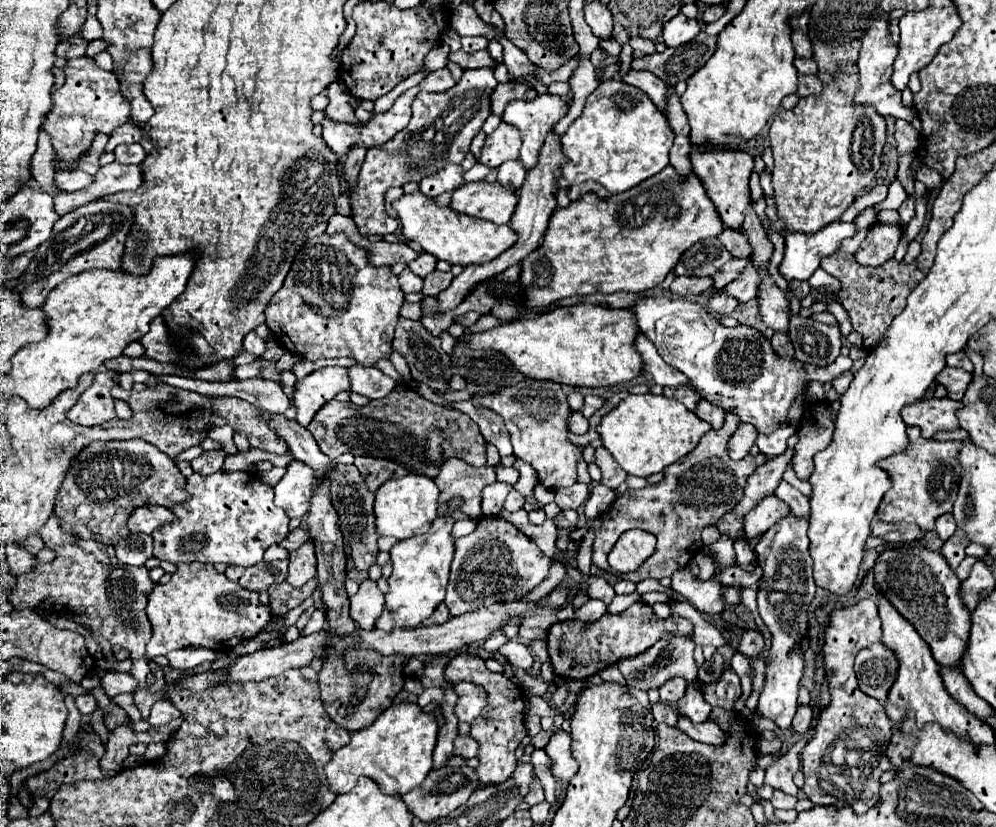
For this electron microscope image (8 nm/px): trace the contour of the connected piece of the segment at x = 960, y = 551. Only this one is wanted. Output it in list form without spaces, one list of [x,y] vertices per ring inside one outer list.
[[[956,529],[956,533],[954,533],[954,535],[944,543],[944,547],[940,549],[940,553],[944,555],[944,559],[946,559],[948,565],[952,567],[952,571],[956,571],[958,565],[960,565],[960,561],[966,557],[966,555],[964,555],[964,549],[966,549],[968,543],[970,543],[970,541],[968,541],[966,533],[964,533],[962,529]]]

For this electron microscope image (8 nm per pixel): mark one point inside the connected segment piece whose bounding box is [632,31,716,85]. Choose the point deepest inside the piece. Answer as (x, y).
(674, 65)

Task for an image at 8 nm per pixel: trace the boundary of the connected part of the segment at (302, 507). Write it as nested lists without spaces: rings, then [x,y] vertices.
[[[292,461],[280,483],[274,487],[274,501],[288,513],[288,517],[302,517],[308,513],[314,485],[316,481],[312,481],[312,469],[308,469],[302,461]]]

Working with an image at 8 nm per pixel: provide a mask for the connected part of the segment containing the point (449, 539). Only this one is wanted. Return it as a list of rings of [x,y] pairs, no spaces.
[[[448,501],[446,515],[440,515],[428,533],[412,537],[408,541],[398,541],[390,549],[392,557],[392,577],[388,579],[388,593],[386,593],[386,609],[376,621],[378,629],[390,631],[394,627],[418,627],[426,617],[432,615],[432,611],[444,601],[448,575],[450,575],[450,563],[454,557],[454,517],[452,513],[460,509],[460,501]]]

